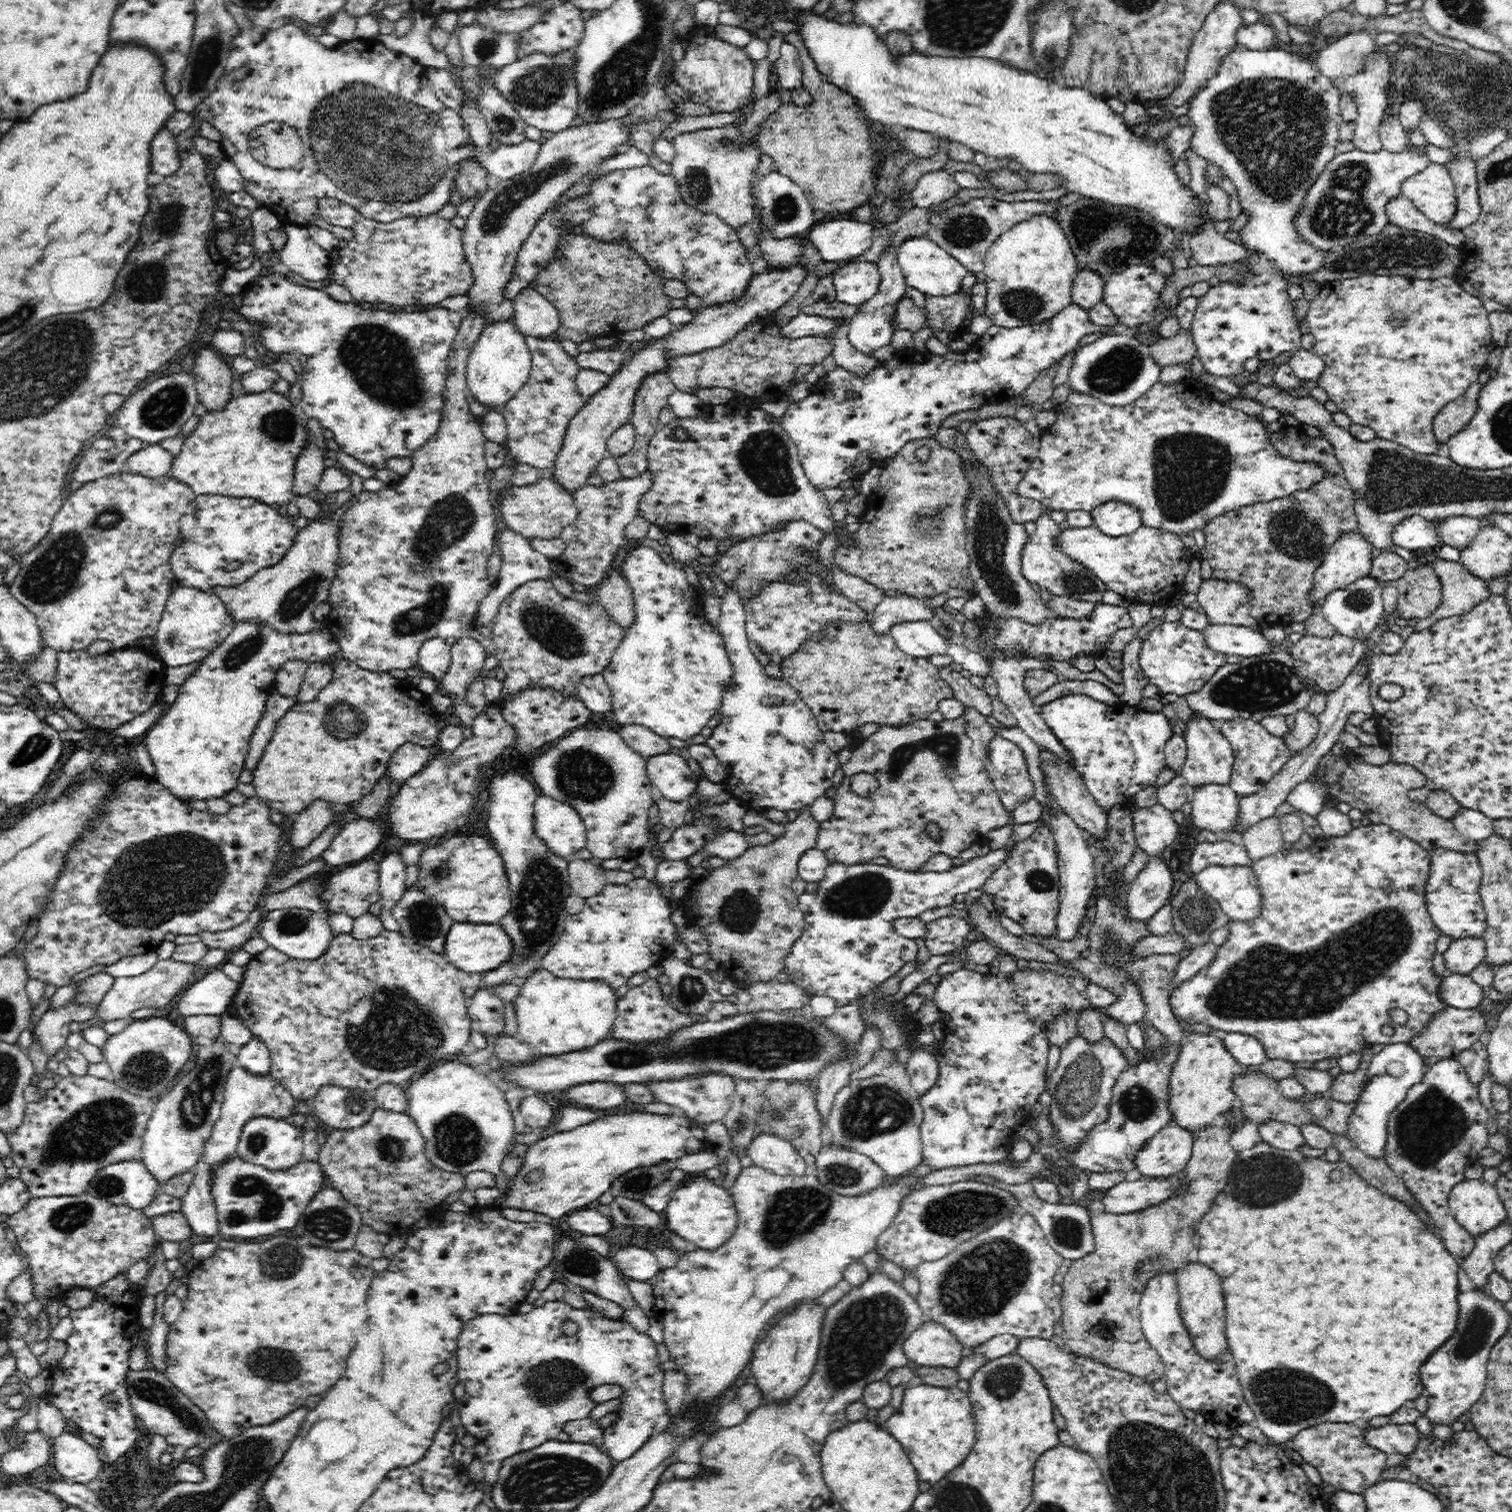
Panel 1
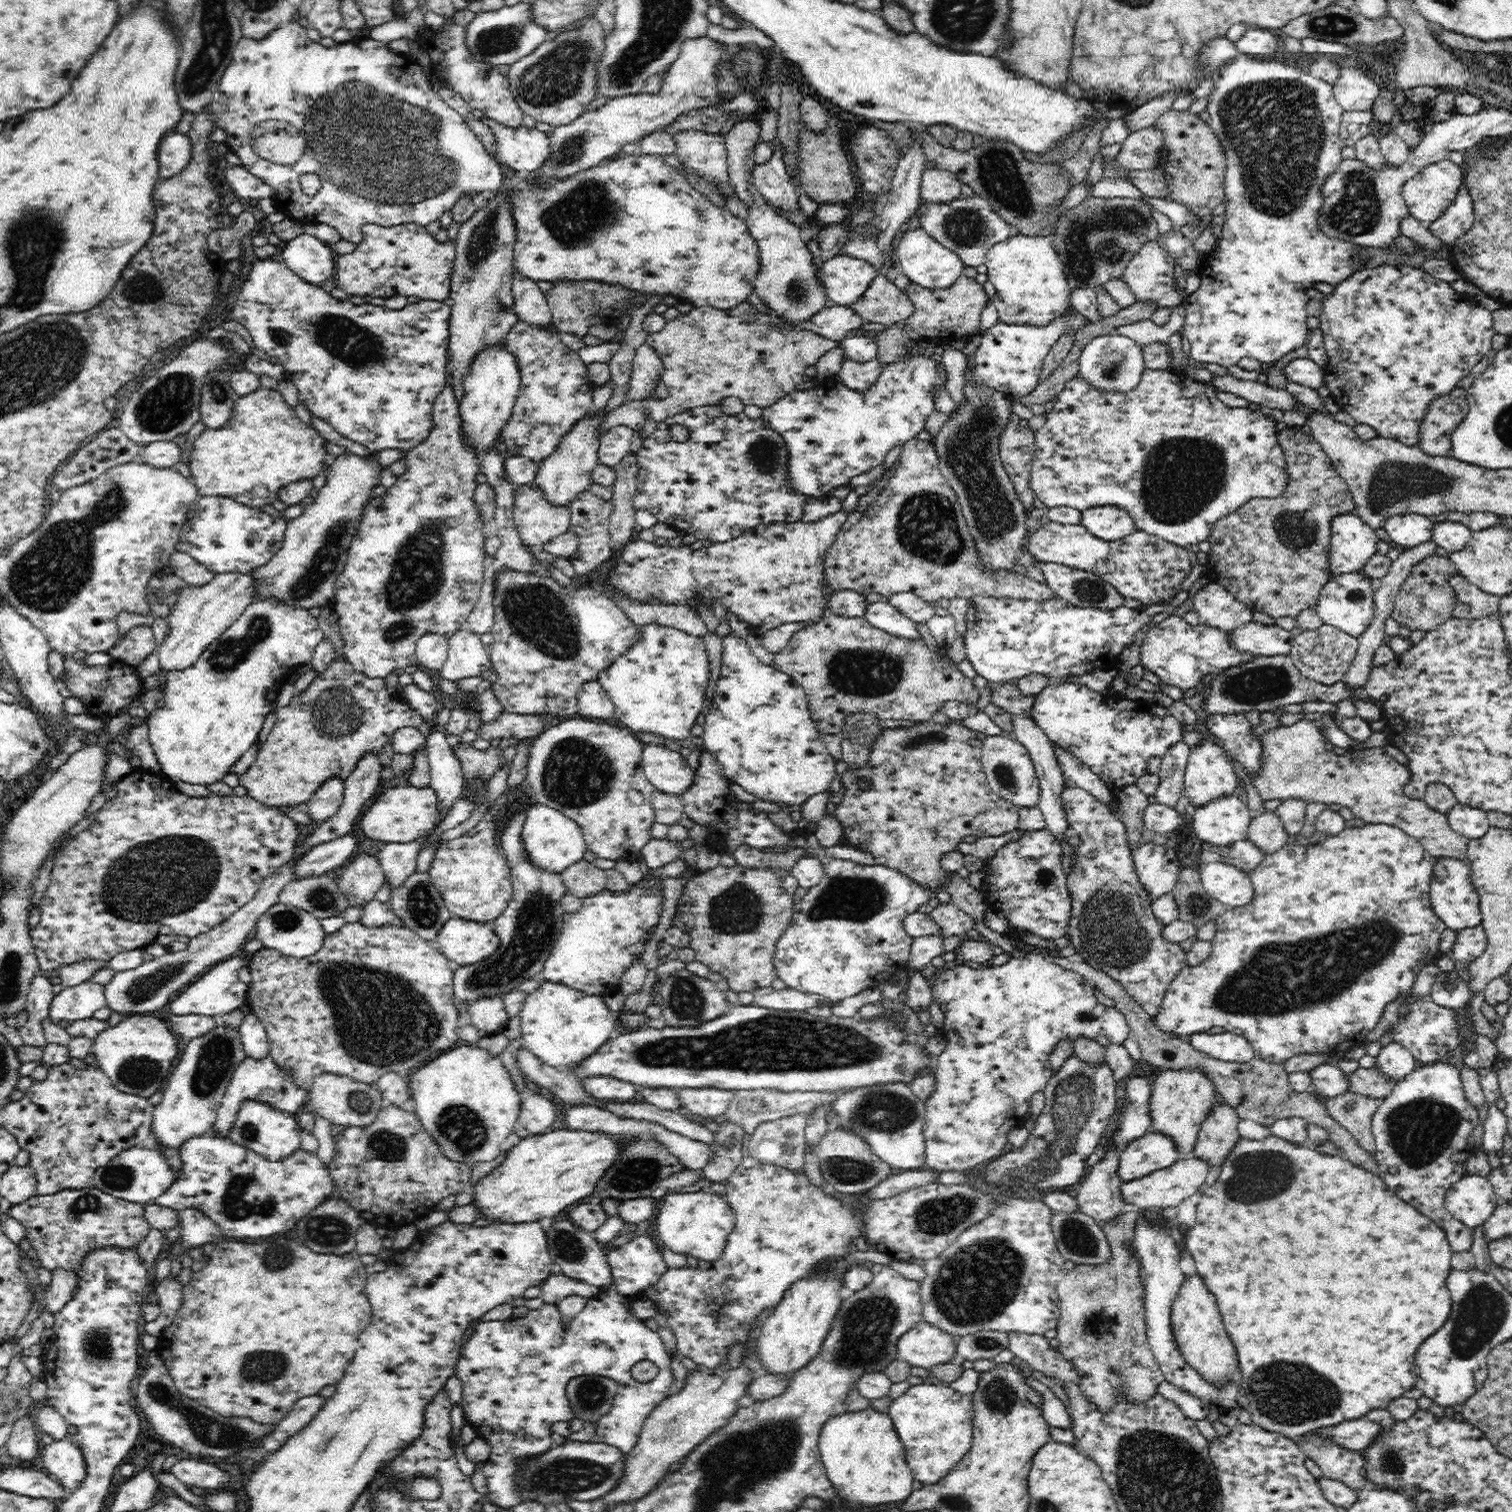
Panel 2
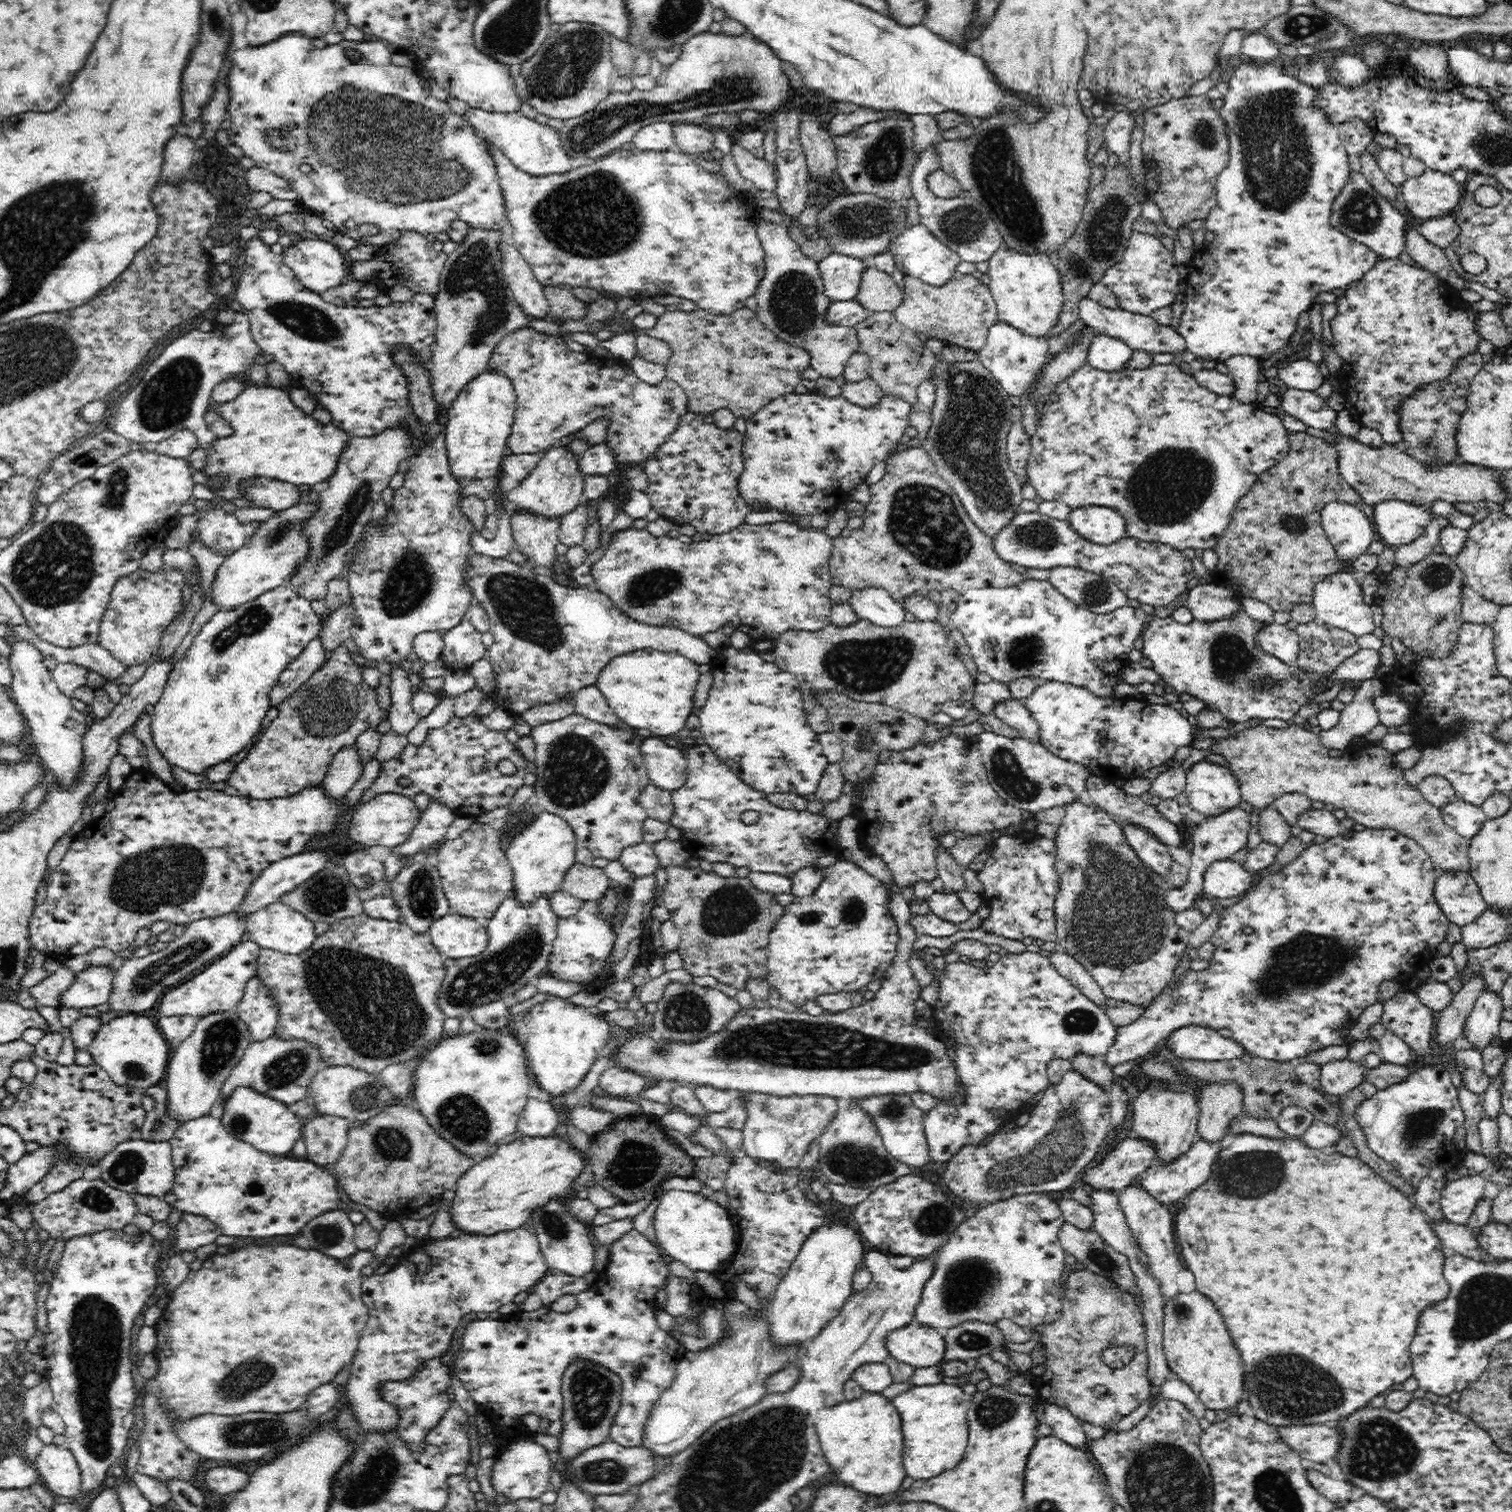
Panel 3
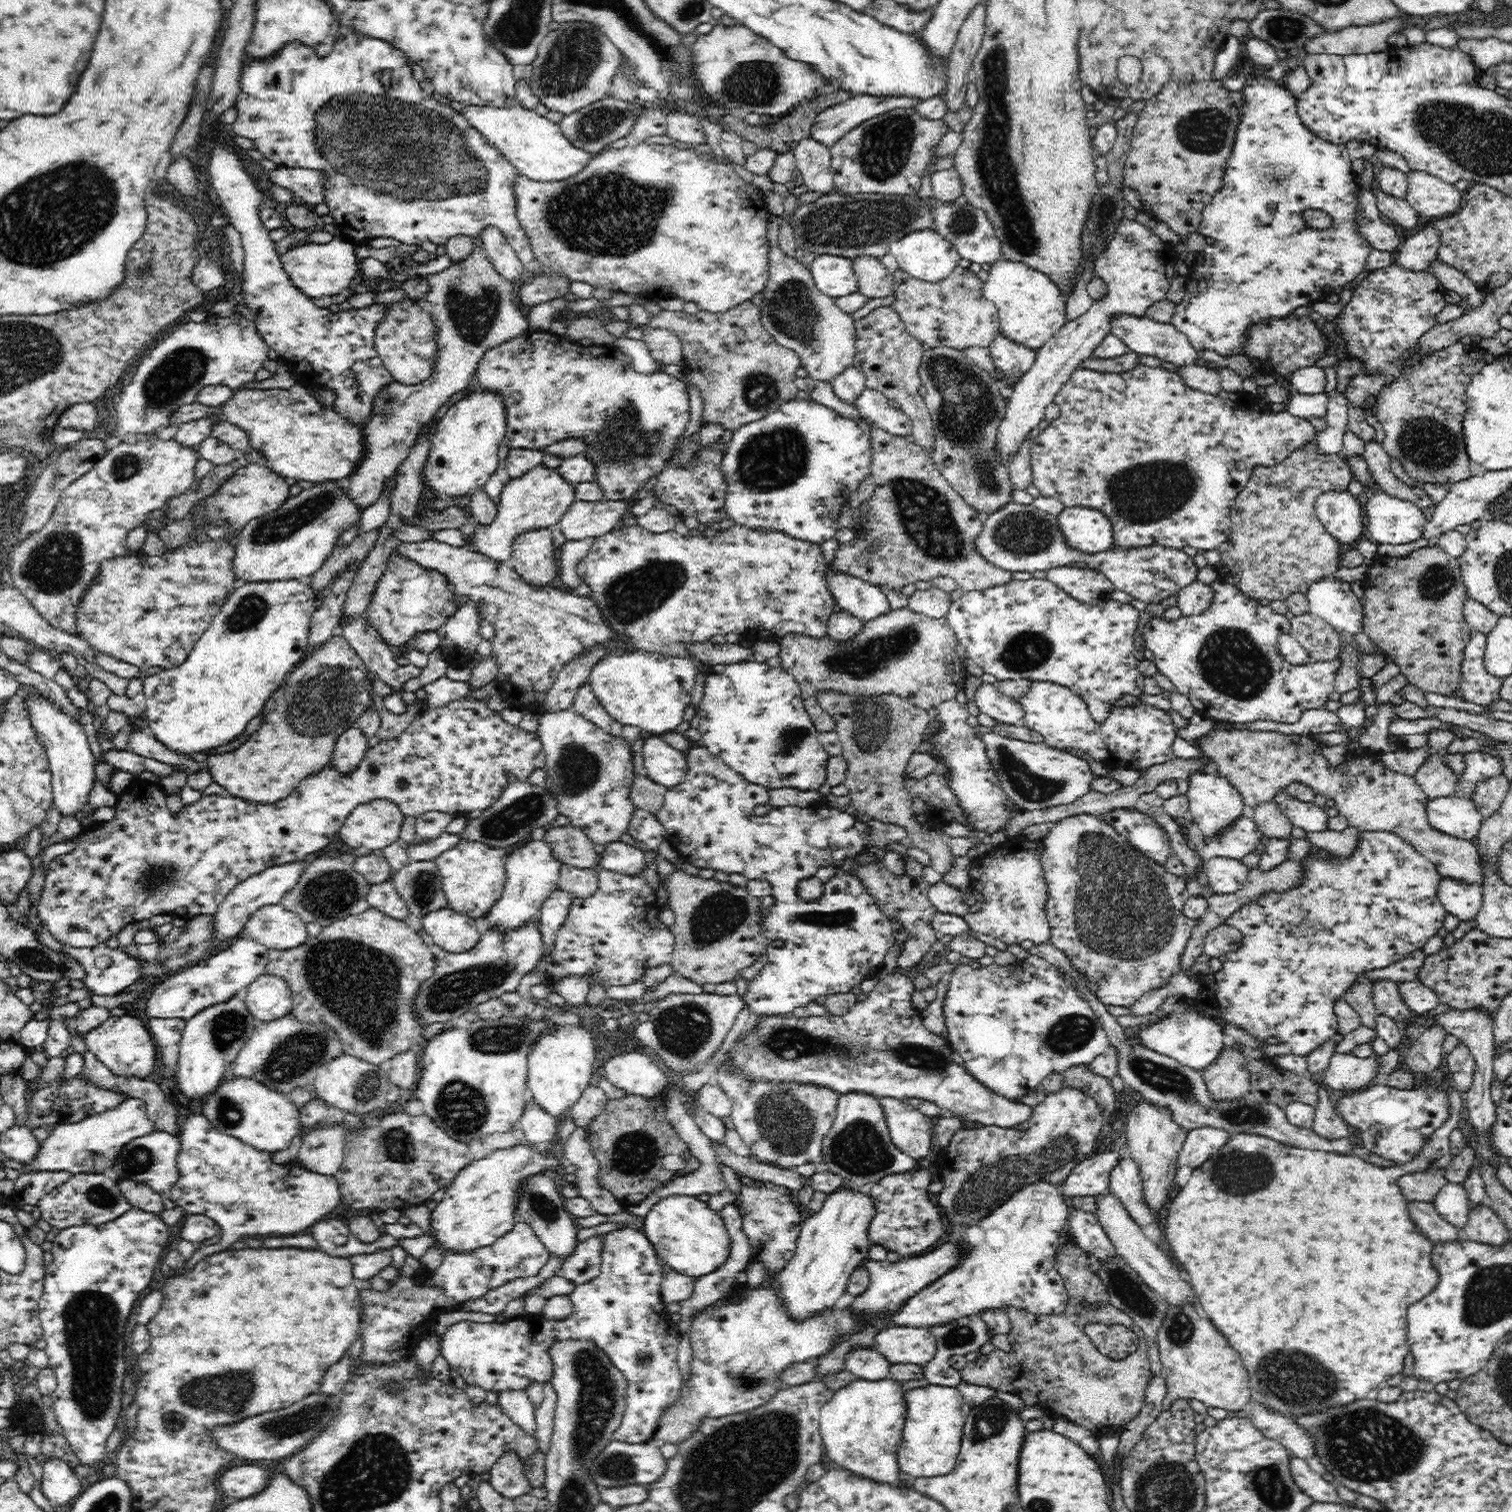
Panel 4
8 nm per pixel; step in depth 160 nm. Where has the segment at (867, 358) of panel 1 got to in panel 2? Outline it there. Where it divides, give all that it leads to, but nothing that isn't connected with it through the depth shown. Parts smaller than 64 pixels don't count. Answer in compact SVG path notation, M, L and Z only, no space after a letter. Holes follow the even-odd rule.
M844 358L841 369L836 375L846 387L854 391L865 391L875 383L883 367L876 358L865 363Z

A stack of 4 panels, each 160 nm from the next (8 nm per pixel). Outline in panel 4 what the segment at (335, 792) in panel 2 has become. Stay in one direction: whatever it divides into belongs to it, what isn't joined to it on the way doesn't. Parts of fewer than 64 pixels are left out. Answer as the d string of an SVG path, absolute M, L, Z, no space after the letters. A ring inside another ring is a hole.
M357 727L347 729L338 736L330 763L336 765L338 772L352 772L362 762L368 747L368 738L360 729Z

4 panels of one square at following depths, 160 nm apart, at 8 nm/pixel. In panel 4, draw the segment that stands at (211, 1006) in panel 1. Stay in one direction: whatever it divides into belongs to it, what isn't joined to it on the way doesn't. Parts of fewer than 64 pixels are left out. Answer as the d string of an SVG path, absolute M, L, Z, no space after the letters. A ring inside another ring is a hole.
M246 935L231 940L221 949L200 960L198 964L166 976L154 984L152 995L146 1003L145 1013L152 1018L188 1020L212 1004L230 1000L232 996L241 994L258 976L266 972L265 968L269 963L268 951L263 944Z

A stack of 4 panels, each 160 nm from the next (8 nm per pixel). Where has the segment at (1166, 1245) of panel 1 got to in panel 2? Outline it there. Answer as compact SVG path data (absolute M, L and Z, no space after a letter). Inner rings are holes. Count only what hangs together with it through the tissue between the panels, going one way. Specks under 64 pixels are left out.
M1223 1102L1212 1108L1201 1124L1192 1154L1206 1161L1213 1174L1227 1160L1241 1138L1238 1133L1240 1119L1236 1110ZM1139 1210L1122 1213L1111 1221L1106 1221L1101 1224L1101 1229L1111 1246L1110 1262L1098 1266L1077 1264L1075 1269L1063 1273L1055 1285L1058 1294L1057 1303L1061 1312L1056 1328L1057 1339L1060 1341L1057 1349L1074 1365L1074 1370L1078 1371L1078 1386L1079 1390L1082 1390L1082 1395L1086 1395L1086 1399L1090 1399L1091 1404L1095 1404L1095 1410L1102 1411L1102 1414L1114 1408L1118 1399L1126 1399L1128 1404L1145 1403L1145 1400L1157 1393L1158 1385L1165 1380L1145 1334L1146 1317L1143 1304L1145 1284L1140 1278L1141 1264L1135 1261L1130 1249L1130 1246L1134 1245L1135 1221L1142 1220L1143 1217L1167 1220L1159 1210Z

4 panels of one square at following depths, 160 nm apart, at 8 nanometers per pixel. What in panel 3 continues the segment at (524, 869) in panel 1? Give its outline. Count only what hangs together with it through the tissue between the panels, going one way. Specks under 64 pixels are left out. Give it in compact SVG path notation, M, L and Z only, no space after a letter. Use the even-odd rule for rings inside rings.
M509 894L486 928L489 937L486 950L478 956L443 961L445 976L435 998L446 1018L466 1016L474 1007L514 994L535 980L542 970L547 970L559 921L558 915L552 913L550 897L550 894L544 895L524 907L514 899L514 894Z

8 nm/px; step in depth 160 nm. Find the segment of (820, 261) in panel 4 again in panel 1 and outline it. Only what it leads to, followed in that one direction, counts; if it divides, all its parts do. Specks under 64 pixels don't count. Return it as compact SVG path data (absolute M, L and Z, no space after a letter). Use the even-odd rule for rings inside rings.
M848 262L840 265L831 275L835 288L835 300L858 307L871 299L879 289L881 274L874 263Z

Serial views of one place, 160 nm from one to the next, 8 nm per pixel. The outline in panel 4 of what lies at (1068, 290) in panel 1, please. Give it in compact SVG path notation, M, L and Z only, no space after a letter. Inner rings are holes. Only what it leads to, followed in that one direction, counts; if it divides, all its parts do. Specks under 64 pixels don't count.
M1004 258L993 262L988 271L988 279L983 282L983 295L998 310L999 331L1002 331L1002 335L1014 343L1022 343L1022 346L1030 350L1038 350L1046 344L1067 322L1067 298L1058 290L1058 285L1048 275L1033 270L1022 262Z

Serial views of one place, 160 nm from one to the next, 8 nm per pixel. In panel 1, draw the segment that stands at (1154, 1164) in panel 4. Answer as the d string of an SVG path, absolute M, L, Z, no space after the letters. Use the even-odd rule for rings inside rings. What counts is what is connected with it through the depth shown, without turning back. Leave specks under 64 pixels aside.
M1216 1030L1207 1034L1191 1032L1184 1037L1180 1049L1178 1060L1174 1062L1168 1078L1168 1107L1172 1124L1195 1133L1210 1124L1216 1116L1227 1115L1229 1110L1235 1110L1237 1100L1236 1093L1232 1093L1232 1080L1244 1072L1250 1072L1252 1067L1235 1062Z

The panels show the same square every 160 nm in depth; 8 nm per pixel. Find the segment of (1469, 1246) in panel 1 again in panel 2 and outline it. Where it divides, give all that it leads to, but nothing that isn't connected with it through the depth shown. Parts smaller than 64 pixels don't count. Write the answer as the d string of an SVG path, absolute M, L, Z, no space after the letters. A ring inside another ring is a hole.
M1426 1063L1410 1072L1404 1080L1394 1085L1390 1096L1382 1099L1382 1104L1372 1114L1371 1132L1375 1137L1376 1165L1379 1176L1389 1190L1398 1194L1406 1204L1418 1209L1424 1216L1433 1220L1446 1233L1453 1252L1470 1252L1472 1246L1472 1228L1456 1220L1445 1207L1446 1192L1450 1186L1467 1174L1465 1163L1474 1151L1468 1144L1468 1138L1479 1122L1478 1109L1466 1100L1462 1079L1458 1068L1450 1063Z

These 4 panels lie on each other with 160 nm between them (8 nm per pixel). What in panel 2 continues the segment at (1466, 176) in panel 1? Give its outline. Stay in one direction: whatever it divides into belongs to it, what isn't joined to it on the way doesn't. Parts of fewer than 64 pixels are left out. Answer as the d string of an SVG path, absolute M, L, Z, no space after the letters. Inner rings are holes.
M1463 186L1458 191L1457 199L1436 221L1429 226L1429 230L1443 245L1451 246L1466 235L1475 220L1473 201L1468 188Z

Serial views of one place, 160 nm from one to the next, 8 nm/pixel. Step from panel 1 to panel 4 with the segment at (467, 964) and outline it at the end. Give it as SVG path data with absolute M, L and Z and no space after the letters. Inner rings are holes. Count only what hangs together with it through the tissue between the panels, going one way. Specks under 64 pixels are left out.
M450 908L428 912L415 925L424 930L446 952L467 952L481 938L475 919Z

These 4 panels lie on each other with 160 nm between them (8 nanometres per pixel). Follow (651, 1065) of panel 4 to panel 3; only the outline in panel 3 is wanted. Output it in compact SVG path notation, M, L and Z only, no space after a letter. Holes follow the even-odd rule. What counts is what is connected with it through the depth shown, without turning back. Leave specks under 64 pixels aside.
M614 1065L606 1072L603 1072L599 1078L599 1086L608 1095L621 1097L634 1096L648 1088L648 1078L642 1076L640 1072L634 1072L633 1069L618 1068Z

